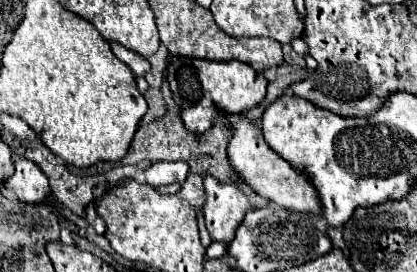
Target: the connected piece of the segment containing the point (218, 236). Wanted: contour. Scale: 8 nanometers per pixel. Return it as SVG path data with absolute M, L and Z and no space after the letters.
M203 175L203 185L207 191L207 201L203 207L207 231L213 241L231 243L243 217L253 207L235 185L221 183L211 175Z

